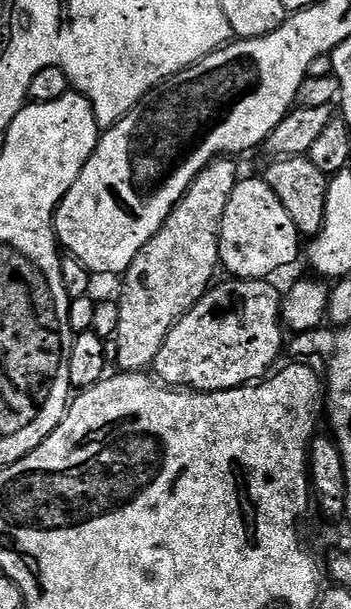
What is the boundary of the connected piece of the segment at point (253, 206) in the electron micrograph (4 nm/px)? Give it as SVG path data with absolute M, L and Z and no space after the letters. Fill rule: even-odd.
M239 179L232 198L228 198L228 210L218 235L218 259L223 269L230 271L235 280L265 280L273 277L273 272L286 268L300 260L300 237L288 210L280 203L280 198L272 194L265 179Z

